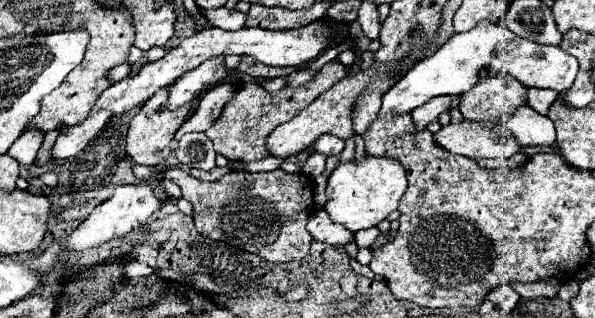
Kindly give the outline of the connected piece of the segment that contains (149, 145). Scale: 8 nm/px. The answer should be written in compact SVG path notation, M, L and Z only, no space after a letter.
M164 87L160 93L152 95L152 99L148 99L148 103L144 103L142 109L138 111L138 115L130 121L130 129L128 129L128 135L126 135L126 155L138 165L156 167L164 159L168 159L172 137L178 131L178 127L186 121L186 115L190 113L188 107L180 107L176 111L168 111L164 107L166 95L168 95L168 89Z

